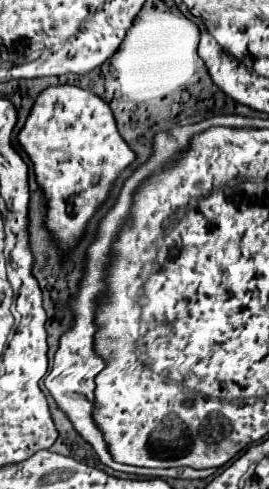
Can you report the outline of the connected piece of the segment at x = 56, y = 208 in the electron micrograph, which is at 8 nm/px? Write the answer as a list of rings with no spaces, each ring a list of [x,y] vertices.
[[[72,84],[50,86],[40,92],[24,128],[18,132],[18,144],[30,156],[36,182],[42,188],[44,206],[48,208],[44,216],[44,228],[50,232],[50,240],[62,254],[72,254],[82,240],[88,222],[94,218],[96,210],[108,200],[120,172],[136,160],[136,152],[132,152],[132,148],[120,136],[110,106],[94,92]]]

